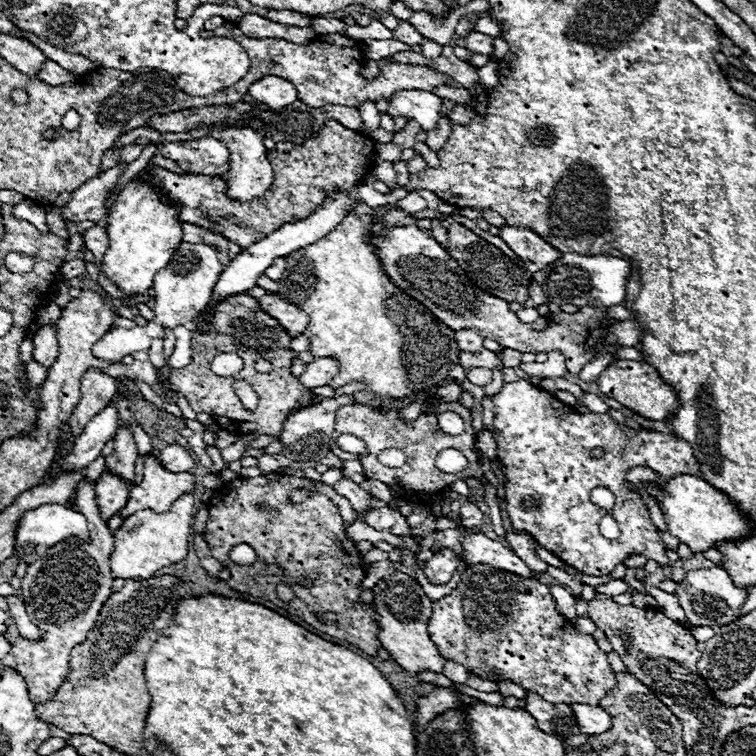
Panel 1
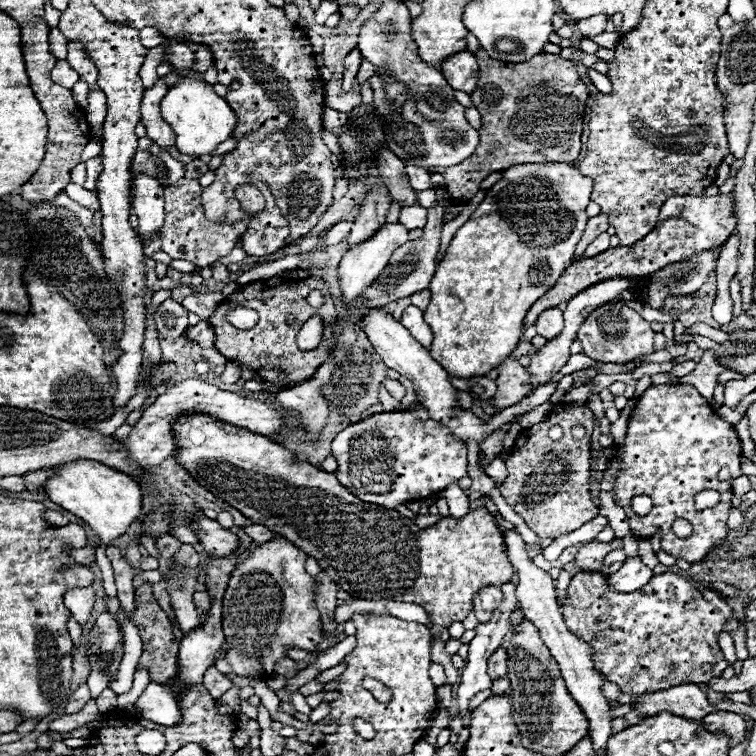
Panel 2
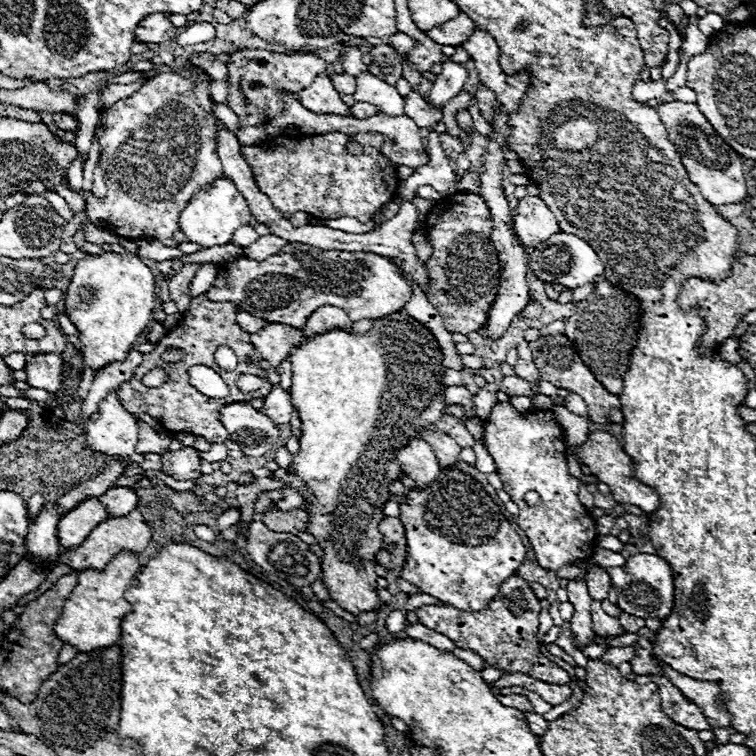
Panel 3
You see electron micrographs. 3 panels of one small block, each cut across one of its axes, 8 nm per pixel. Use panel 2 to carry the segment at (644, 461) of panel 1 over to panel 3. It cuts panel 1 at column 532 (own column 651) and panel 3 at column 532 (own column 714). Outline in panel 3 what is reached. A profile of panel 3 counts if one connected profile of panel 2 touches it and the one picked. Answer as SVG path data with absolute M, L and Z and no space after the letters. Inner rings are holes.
M498 402L496 408L492 410L490 418L484 422L484 446L496 462L498 476L504 482L504 490L512 496L512 502L518 504L518 508L520 508L516 522L524 530L524 534L528 536L538 564L546 570L556 572L560 566L564 566L568 562L580 562L580 560L584 562L592 554L592 548L594 548L592 544L596 544L598 534L596 534L594 518L578 500L580 482L578 482L578 478L570 476L568 468L566 468L564 430L556 424L556 420L550 416L550 412L530 410L530 412L520 414L510 402ZM528 490L534 490L540 494L540 502L536 506L526 504L524 494Z

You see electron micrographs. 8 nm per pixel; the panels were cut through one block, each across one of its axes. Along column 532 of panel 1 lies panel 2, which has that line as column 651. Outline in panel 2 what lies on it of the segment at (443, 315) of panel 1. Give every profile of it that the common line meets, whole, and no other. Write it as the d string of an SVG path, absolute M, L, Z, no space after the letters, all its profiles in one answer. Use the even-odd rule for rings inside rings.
M602 304L596 308L578 330L578 340L582 342L584 354L596 362L604 364L624 364L640 354L654 352L654 330L636 310L624 304Z

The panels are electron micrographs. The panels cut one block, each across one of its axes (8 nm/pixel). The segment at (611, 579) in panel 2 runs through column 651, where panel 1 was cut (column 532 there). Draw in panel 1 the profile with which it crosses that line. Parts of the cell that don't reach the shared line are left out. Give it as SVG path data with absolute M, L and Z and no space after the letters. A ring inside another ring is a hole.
M474 532L470 538L462 538L462 544L466 548L466 558L470 564L488 564L494 568L502 568L506 572L514 572L522 578L536 578L534 570L528 568L528 564L514 554L514 550L502 546L500 542L494 542L486 538L482 532Z

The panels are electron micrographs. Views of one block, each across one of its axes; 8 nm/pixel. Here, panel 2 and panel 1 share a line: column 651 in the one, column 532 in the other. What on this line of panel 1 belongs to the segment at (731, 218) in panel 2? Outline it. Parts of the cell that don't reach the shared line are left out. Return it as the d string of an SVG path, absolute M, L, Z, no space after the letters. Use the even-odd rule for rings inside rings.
M504 226L500 228L500 238L516 252L516 256L522 258L530 272L538 272L546 268L546 264L552 264L562 256L562 252L558 252L556 248L546 244L538 234L528 230Z

